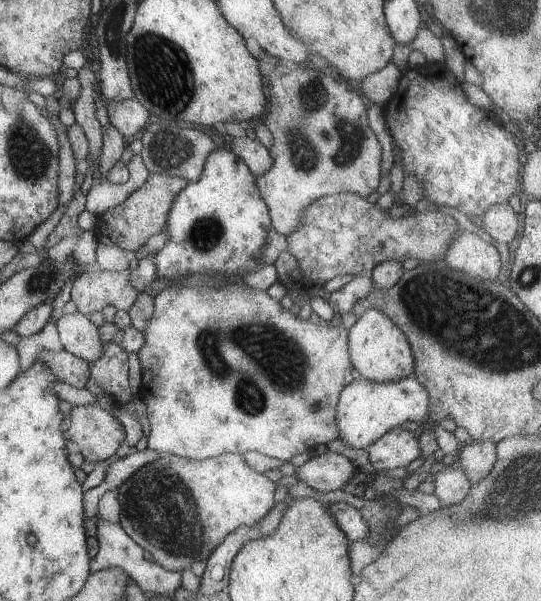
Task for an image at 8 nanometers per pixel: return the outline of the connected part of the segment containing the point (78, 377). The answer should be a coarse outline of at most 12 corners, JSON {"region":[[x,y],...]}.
{"region":[[42,350],[57,380],[85,388],[89,363],[66,350]]}

